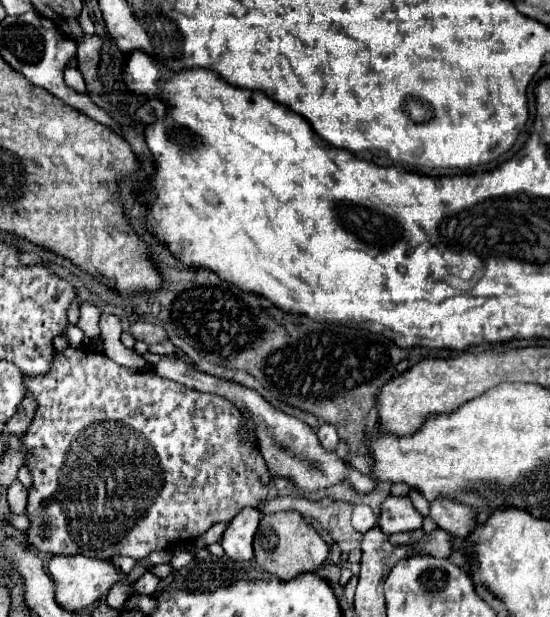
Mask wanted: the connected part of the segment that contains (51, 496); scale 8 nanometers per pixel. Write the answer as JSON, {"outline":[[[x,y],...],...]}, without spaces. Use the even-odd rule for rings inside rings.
{"outline":[[[68,348],[64,352],[54,352],[52,372],[44,376],[34,376],[34,378],[26,376],[26,384],[28,384],[28,394],[36,396],[38,400],[38,412],[28,432],[20,438],[30,452],[28,468],[34,480],[34,486],[28,492],[28,508],[26,508],[26,516],[30,518],[28,542],[40,552],[82,554],[82,556],[100,558],[100,560],[110,560],[112,556],[120,554],[120,556],[130,556],[134,560],[140,560],[154,550],[164,550],[180,542],[190,542],[196,536],[204,534],[216,522],[230,522],[242,508],[246,506],[256,508],[268,496],[270,474],[268,474],[268,468],[264,466],[266,462],[252,446],[252,442],[244,442],[240,438],[240,422],[242,422],[240,410],[226,398],[186,388],[184,384],[176,384],[174,380],[164,380],[154,372],[146,372],[146,370],[134,372],[126,366],[116,364],[96,348]]]}

